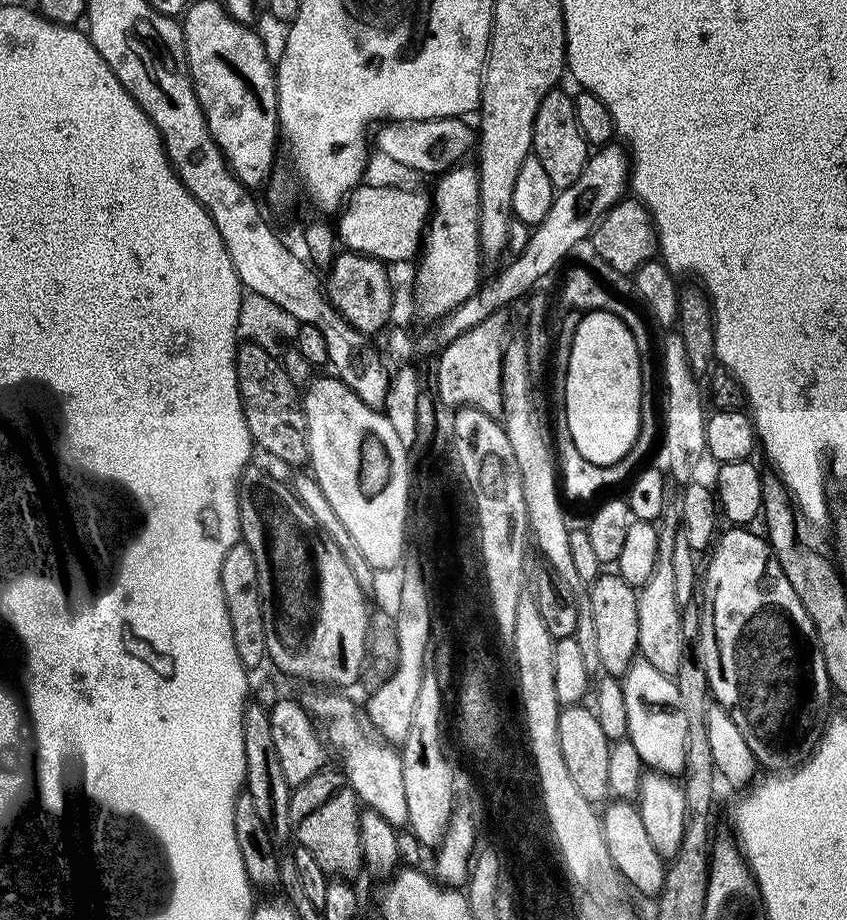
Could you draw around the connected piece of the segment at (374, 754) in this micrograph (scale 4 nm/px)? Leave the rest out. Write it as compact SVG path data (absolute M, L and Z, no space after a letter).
M312 690L302 697L305 712L312 717L317 729L322 733L327 747L344 748L340 752L340 760L344 777L348 779L348 787L356 791L360 798L360 803L365 809L377 812L386 822L390 822L392 827L400 830L408 823L406 808L405 779L403 777L403 758L399 751L395 752L393 745L385 741L377 728L373 726L368 717L367 711L360 708L352 700L347 700L347 695L336 690Z

